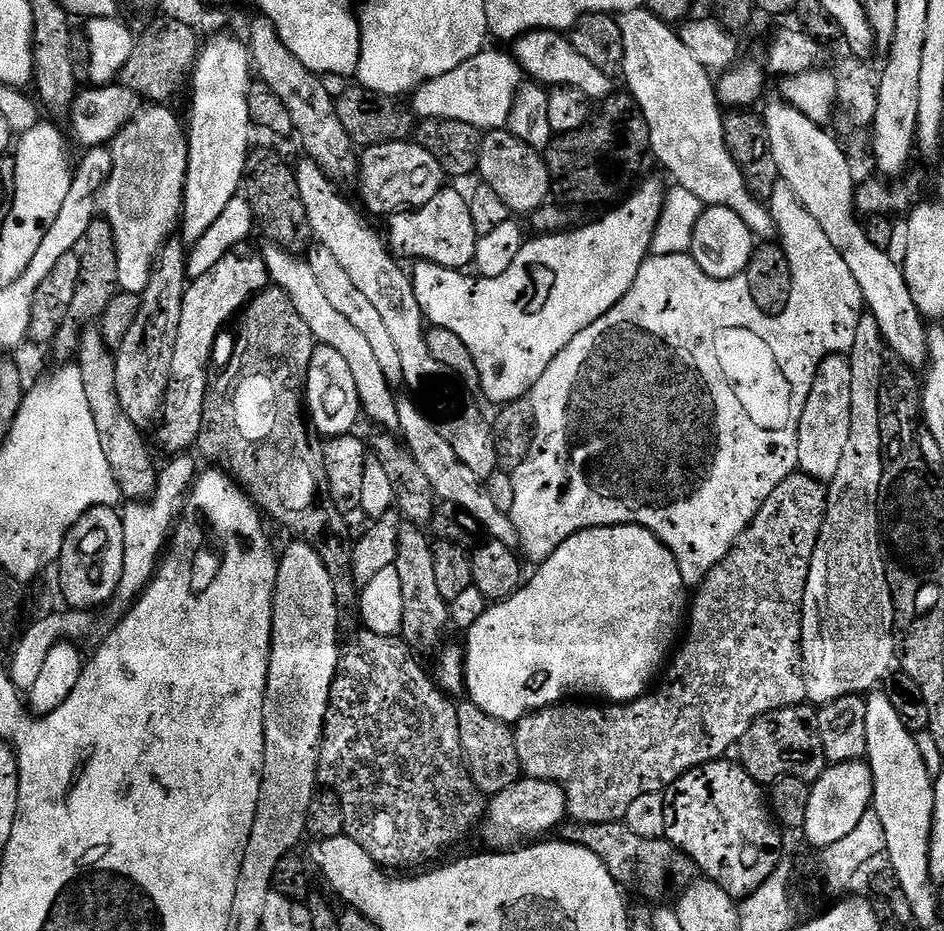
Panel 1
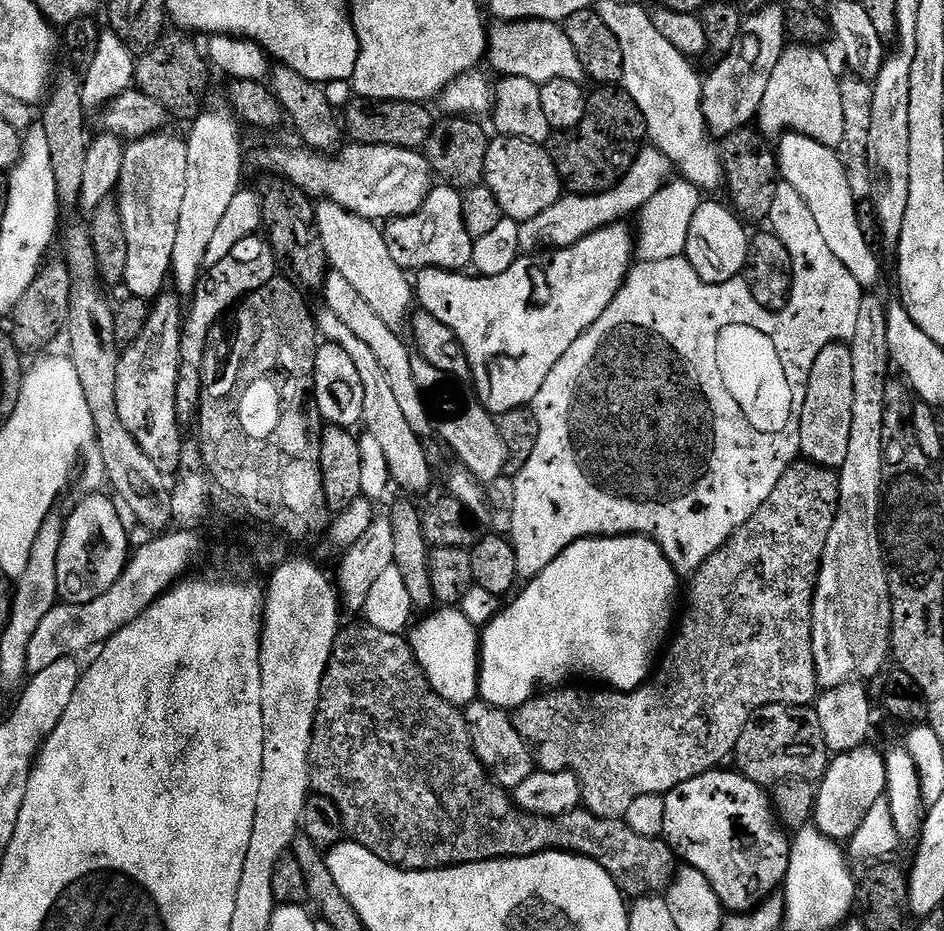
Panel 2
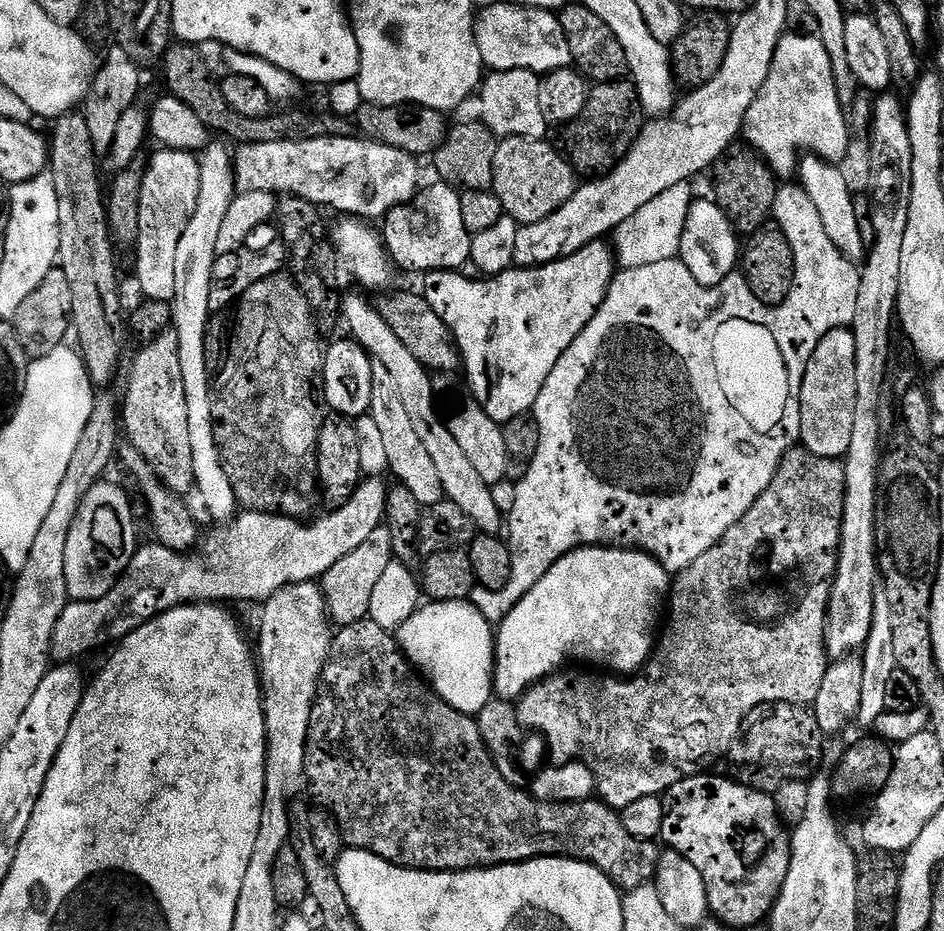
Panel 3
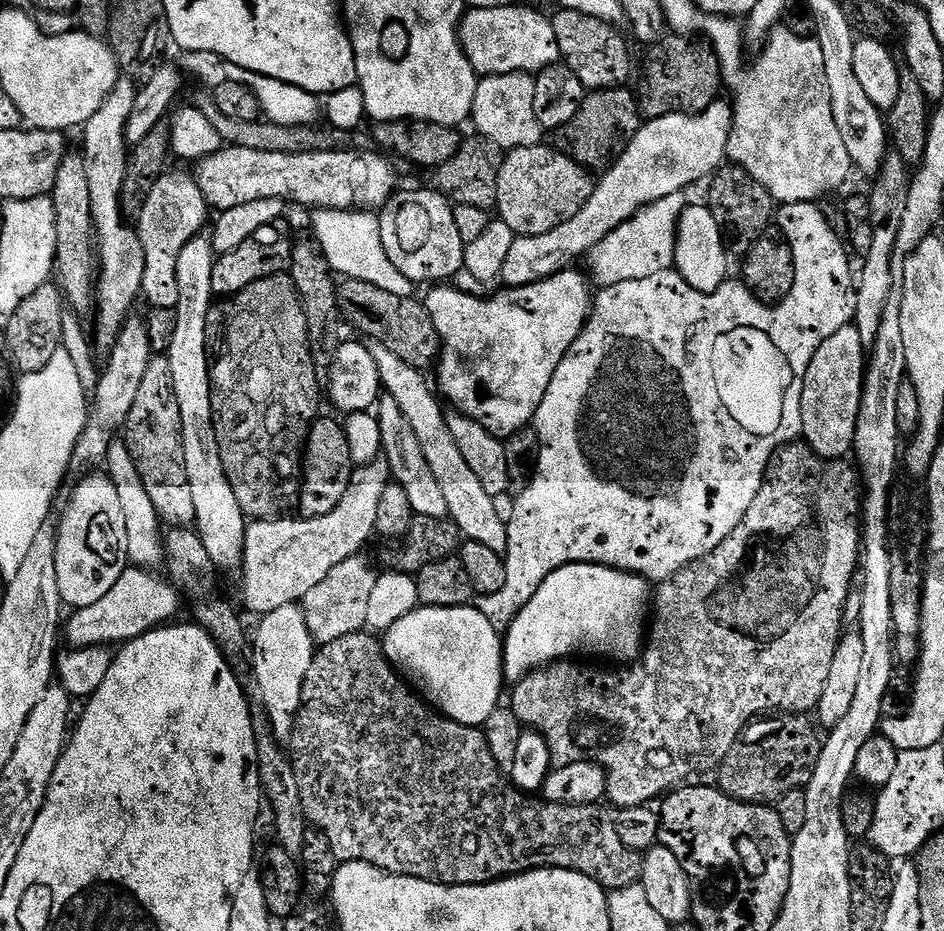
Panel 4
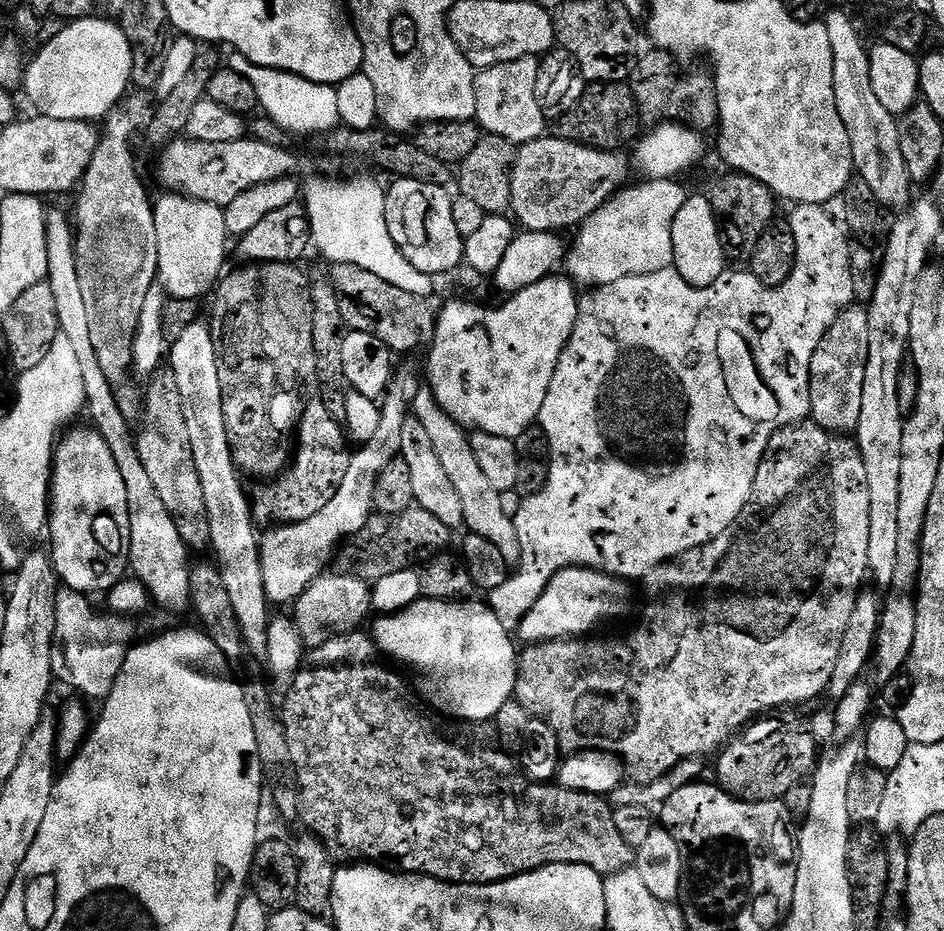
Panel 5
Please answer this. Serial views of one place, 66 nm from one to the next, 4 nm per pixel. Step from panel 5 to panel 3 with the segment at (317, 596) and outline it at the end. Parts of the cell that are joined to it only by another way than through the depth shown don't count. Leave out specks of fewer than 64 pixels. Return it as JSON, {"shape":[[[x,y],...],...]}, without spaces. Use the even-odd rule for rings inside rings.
{"shape":[[[386,526],[374,530],[372,537],[366,542],[362,542],[362,546],[358,546],[358,550],[353,550],[351,554],[346,554],[346,558],[334,562],[334,566],[330,566],[330,570],[326,570],[326,574],[322,577],[324,601],[328,607],[331,623],[343,626],[359,620],[367,620],[370,598],[374,595],[374,586],[382,578],[386,566],[393,563],[390,530]]]}

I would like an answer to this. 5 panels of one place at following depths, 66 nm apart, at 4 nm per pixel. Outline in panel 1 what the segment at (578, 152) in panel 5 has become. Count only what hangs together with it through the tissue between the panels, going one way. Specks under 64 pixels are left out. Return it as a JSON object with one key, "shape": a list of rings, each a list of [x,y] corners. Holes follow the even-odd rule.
{"shape":[[[507,130],[487,131],[480,142],[477,175],[506,204],[509,213],[530,216],[543,207],[552,194],[551,176],[537,149],[523,143]]]}

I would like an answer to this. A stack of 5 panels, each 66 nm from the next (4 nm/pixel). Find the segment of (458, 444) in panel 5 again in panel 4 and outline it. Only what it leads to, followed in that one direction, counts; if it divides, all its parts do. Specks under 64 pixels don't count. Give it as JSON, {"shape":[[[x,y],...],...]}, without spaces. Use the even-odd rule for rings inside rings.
{"shape":[[[395,351],[380,352],[378,356],[380,362],[380,382],[381,385],[392,395],[394,403],[400,407],[402,415],[408,419],[411,435],[418,438],[418,442],[424,450],[424,458],[431,465],[433,472],[436,473],[436,480],[442,486],[444,497],[448,503],[448,516],[459,526],[461,533],[469,540],[477,540],[478,542],[486,542],[486,546],[491,548],[507,549],[508,546],[508,526],[505,520],[499,517],[496,509],[498,500],[493,493],[486,490],[486,486],[482,484],[478,478],[478,474],[471,469],[462,450],[458,448],[458,442],[454,440],[450,430],[448,429],[448,416],[444,412],[445,405],[442,403],[441,397],[438,395],[437,389],[428,385],[428,380],[424,377],[425,373],[419,368],[412,367],[403,356]]]}

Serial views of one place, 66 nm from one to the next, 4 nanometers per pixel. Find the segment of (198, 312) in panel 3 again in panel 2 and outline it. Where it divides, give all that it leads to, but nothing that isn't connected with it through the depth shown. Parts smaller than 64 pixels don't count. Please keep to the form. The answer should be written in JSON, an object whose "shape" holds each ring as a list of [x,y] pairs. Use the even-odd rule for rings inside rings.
{"shape":[[[216,108],[213,112],[201,111],[191,121],[192,133],[186,136],[188,145],[188,174],[186,198],[182,200],[182,218],[178,222],[178,238],[174,238],[171,279],[176,280],[175,291],[188,298],[196,291],[205,271],[204,259],[210,241],[218,231],[218,222],[234,194],[242,190],[240,184],[240,128],[231,111]],[[193,123],[193,124],[192,124]],[[237,124],[237,125],[236,125]],[[240,127],[240,128],[239,128]],[[188,296],[188,297],[187,297]]]}

